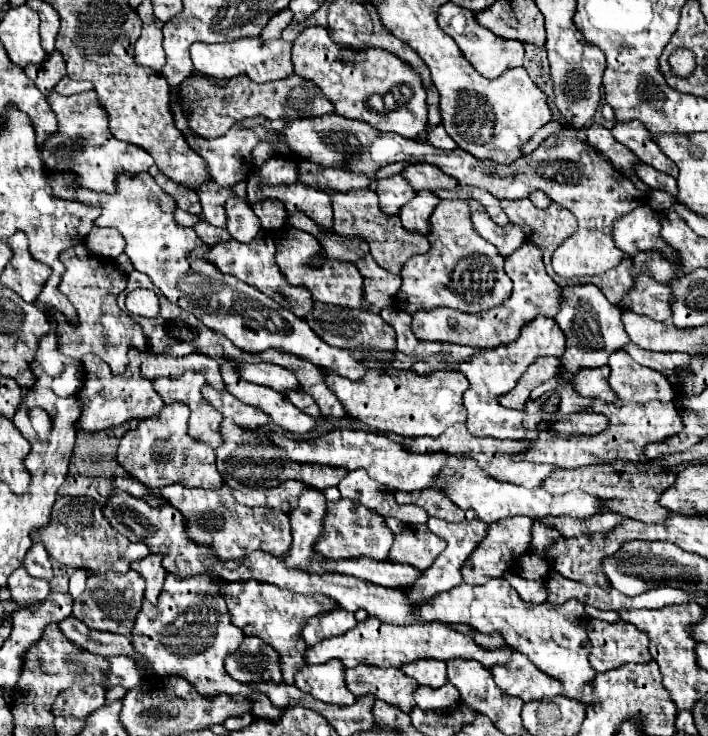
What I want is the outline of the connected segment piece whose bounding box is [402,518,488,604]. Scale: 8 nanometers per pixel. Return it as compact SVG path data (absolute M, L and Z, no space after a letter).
M428 518L426 526L436 536L446 538L446 550L440 554L440 558L420 578L416 578L416 584L402 586L402 590L408 594L408 598L410 598L412 604L420 604L422 600L430 600L432 596L444 592L444 588L456 588L456 586L460 586L462 584L460 568L464 566L464 562L468 560L468 556L472 554L472 550L486 538L486 532L488 532L488 524L480 522L478 518L472 520L472 522L466 522L466 524L448 524L448 522L440 520L440 518Z

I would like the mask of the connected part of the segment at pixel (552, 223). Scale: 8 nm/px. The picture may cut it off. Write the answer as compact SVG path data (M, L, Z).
M524 198L524 200L514 200L514 202L510 202L510 200L502 200L502 208L504 208L504 212L508 214L510 222L512 222L512 224L518 224L518 226L524 230L526 240L530 240L530 242L534 242L536 246L542 248L542 252L544 252L544 264L546 264L546 272L550 274L550 278L554 278L554 282L556 282L558 286L588 284L588 280L564 280L564 278L560 278L558 274L554 274L552 264L550 264L552 252L554 252L566 238L570 238L570 236L576 232L576 228L578 228L578 222L576 222L576 218L570 214L570 210L560 208L558 204L552 204L550 208L540 210L540 208L536 208L530 200L526 200L526 198Z

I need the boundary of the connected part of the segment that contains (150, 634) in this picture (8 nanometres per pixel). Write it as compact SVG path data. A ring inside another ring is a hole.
M172 574L166 576L164 588L160 592L160 598L156 604L150 604L144 600L144 606L136 618L134 624L134 648L146 658L148 668L140 668L132 658L128 656L116 656L108 658L110 660L110 674L106 678L106 688L110 686L124 686L124 688L136 688L144 684L146 674L150 676L182 676L186 678L200 694L248 694L254 698L254 710L252 714L256 718L264 720L276 720L282 710L274 708L270 700L252 690L248 684L236 682L234 678L228 676L224 670L224 658L230 652L236 652L244 632L232 624L232 618L228 614L224 594L222 590L212 582L212 576L198 574L190 578L176 578Z

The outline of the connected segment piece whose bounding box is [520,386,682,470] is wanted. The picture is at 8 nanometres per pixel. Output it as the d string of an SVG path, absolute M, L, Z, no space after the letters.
M558 386L556 394L562 396L562 402L558 406L556 414L544 414L544 418L560 420L572 412L578 410L594 410L604 416L608 416L610 426L606 432L596 434L596 436L572 436L572 438L558 438L550 430L544 430L536 436L532 444L526 446L526 450L520 452L520 458L528 462L540 462L540 464L552 464L556 468L582 468L588 464L596 462L614 462L614 460L626 460L626 462L638 462L642 460L642 448L650 442L662 442L672 434L678 434L682 430L682 416L674 408L672 402L662 404L662 402L648 402L648 404L634 404L634 406L612 406L604 404L600 400L586 400L572 390L572 386Z

